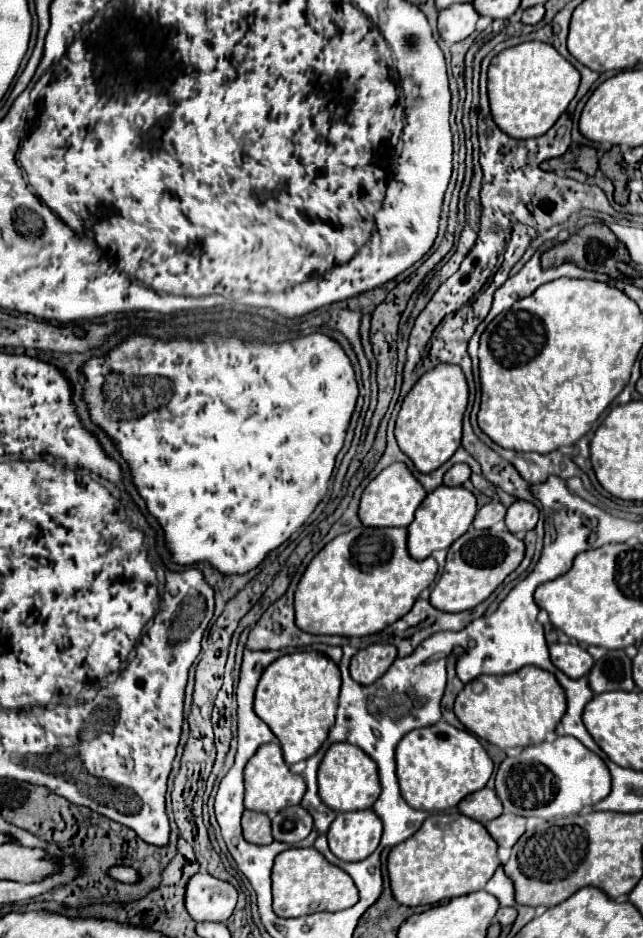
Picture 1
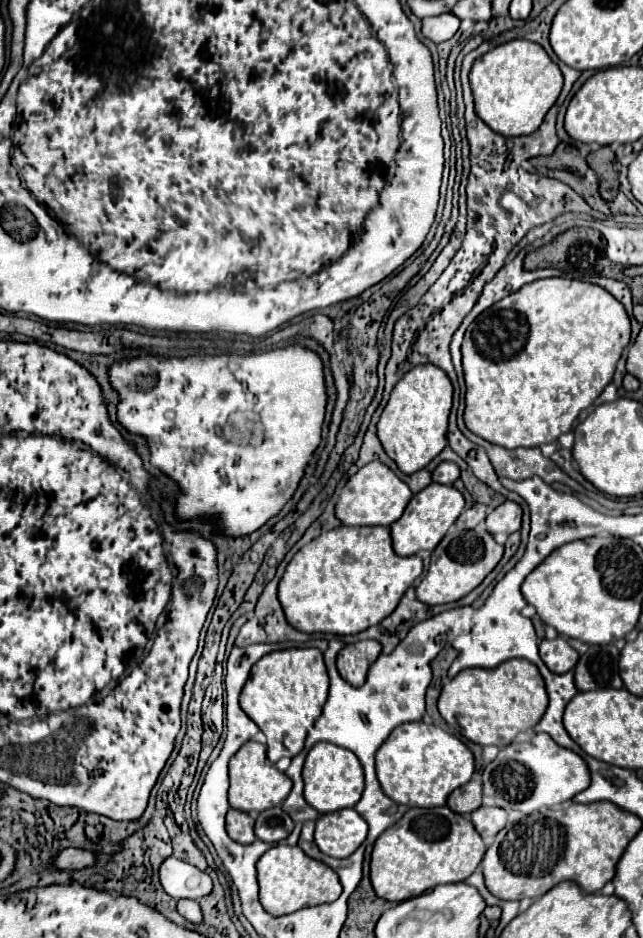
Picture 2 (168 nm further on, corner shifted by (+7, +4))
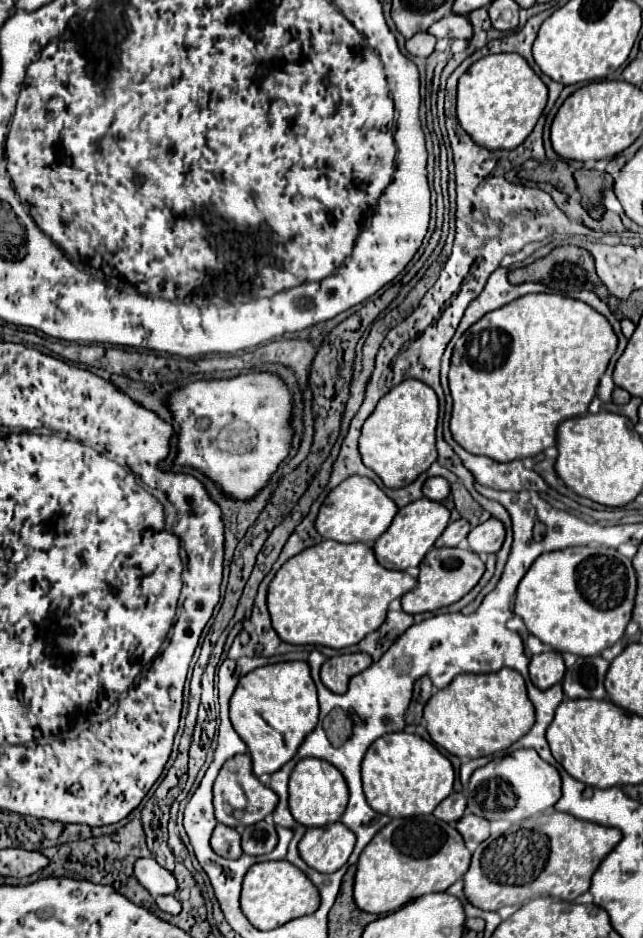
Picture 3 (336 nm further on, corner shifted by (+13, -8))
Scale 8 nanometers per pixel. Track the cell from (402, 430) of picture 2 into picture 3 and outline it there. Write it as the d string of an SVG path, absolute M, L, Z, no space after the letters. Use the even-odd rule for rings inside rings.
M403 380L393 386L375 406L361 428L359 454L387 488L403 488L417 480L435 460L435 428L439 416L439 400L433 388L419 380Z

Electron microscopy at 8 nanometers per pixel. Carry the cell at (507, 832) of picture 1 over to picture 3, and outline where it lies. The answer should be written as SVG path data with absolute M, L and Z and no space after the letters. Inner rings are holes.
M465 814L459 822L457 822L457 830L459 834L465 838L465 846L473 853L479 842L483 842L483 838L489 838L489 822L485 818L479 818L475 814Z

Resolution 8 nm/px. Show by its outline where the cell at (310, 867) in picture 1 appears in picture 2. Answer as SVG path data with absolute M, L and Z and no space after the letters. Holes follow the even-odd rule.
M277 844L269 848L257 862L257 872L259 872L257 878L259 878L259 888L261 888L259 890L261 906L271 916L285 916L289 912L297 912L307 906L333 902L343 892L343 886L335 870L331 870L329 866L325 866L323 862L311 856L305 856L299 846Z

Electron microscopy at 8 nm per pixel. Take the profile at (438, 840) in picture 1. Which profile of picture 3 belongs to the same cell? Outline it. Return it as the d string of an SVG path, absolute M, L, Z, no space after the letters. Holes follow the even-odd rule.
M431 814L395 818L373 836L359 856L353 884L355 904L371 914L393 912L423 894L447 890L463 878L469 862L471 852L465 848L463 836L453 824Z

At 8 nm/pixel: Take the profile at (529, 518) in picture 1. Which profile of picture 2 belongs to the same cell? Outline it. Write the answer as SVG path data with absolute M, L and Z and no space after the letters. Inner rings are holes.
M505 500L501 506L497 506L489 516L487 516L487 530L491 534L497 532L517 532L521 528L521 518L523 518L523 510L517 502Z

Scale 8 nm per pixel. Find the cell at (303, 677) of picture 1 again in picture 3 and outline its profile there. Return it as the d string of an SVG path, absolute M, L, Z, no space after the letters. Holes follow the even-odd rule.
M279 662L255 668L243 676L231 696L229 716L235 732L251 752L253 774L277 772L295 756L305 736L317 726L317 688L307 662Z

